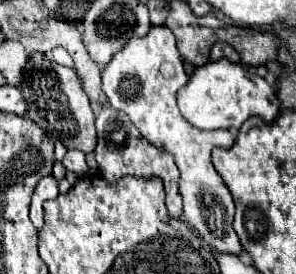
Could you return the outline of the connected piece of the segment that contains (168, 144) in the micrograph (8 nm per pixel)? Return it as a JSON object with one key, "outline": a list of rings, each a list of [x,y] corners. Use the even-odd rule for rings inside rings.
{"outline":[[[152,26],[144,38],[132,38],[110,64],[102,70],[102,90],[108,96],[112,108],[128,114],[140,134],[160,150],[174,156],[180,170],[180,194],[184,202],[184,220],[198,232],[198,236],[210,248],[228,254],[240,254],[242,244],[232,228],[234,202],[224,180],[216,172],[210,154],[214,146],[228,148],[234,144],[234,136],[228,130],[204,132],[186,122],[176,106],[176,92],[188,84],[184,62],[176,50],[174,36],[166,26]]]}

